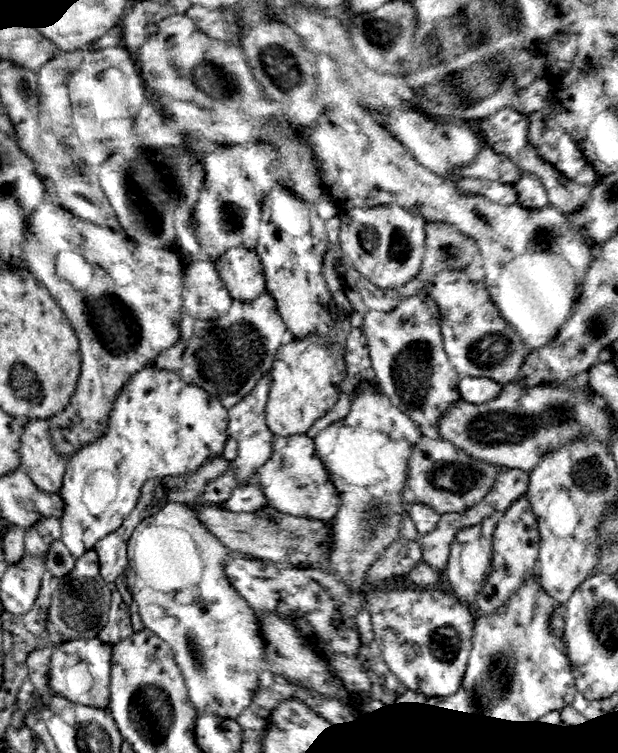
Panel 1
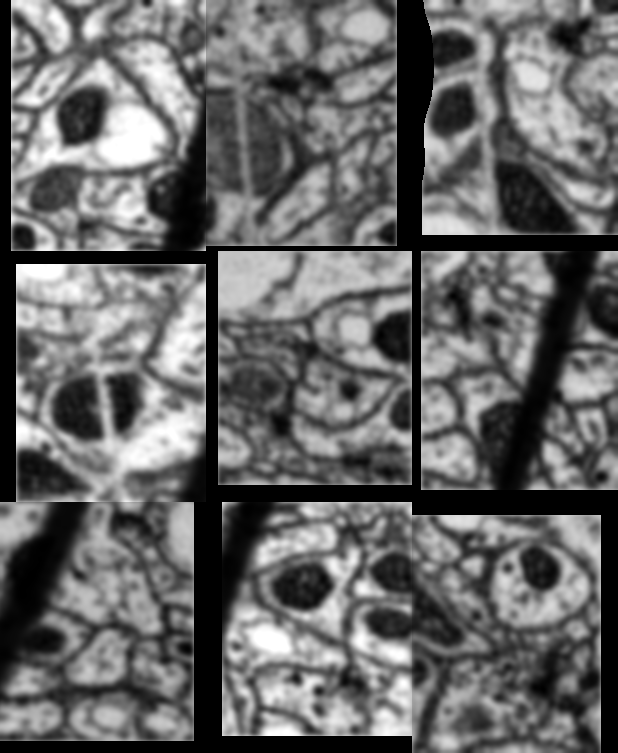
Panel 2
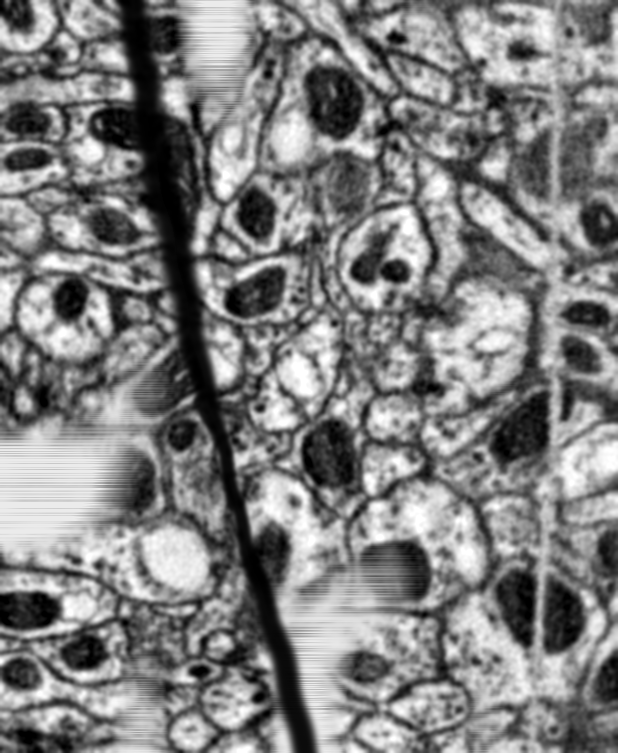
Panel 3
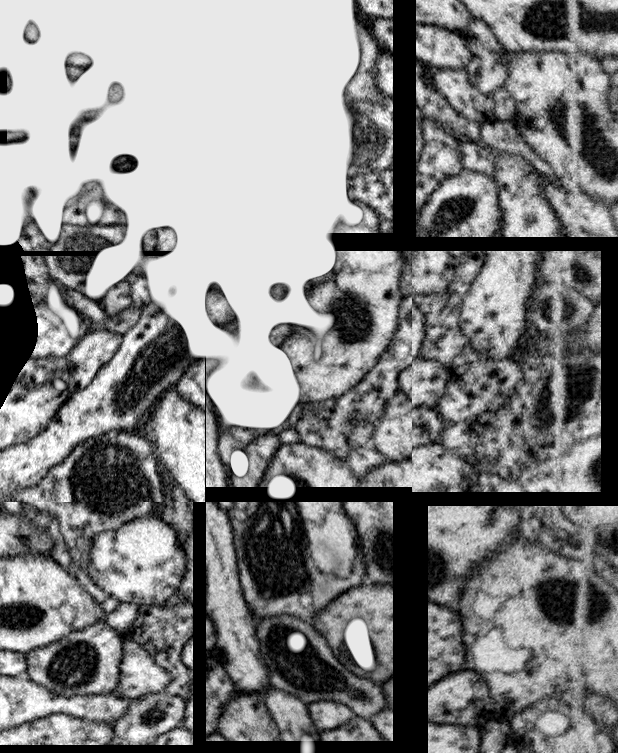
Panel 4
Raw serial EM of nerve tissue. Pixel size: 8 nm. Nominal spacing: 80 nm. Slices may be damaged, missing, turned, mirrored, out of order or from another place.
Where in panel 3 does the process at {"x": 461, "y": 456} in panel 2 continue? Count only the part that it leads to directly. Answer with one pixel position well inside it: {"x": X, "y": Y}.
{"x": 381, "y": 468}

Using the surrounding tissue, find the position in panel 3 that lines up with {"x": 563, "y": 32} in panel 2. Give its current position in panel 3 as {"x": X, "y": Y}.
{"x": 442, "y": 303}

